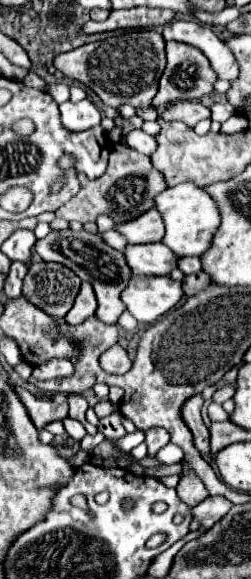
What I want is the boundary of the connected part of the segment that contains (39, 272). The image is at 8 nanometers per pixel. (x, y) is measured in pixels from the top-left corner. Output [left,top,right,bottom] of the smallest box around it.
[22,263,80,317]

